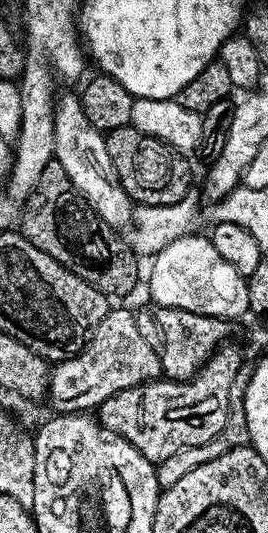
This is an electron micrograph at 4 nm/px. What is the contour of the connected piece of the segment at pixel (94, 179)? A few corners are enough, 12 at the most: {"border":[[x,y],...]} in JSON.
{"border":[[81,97],[54,103],[53,161],[113,230],[136,210]]}

